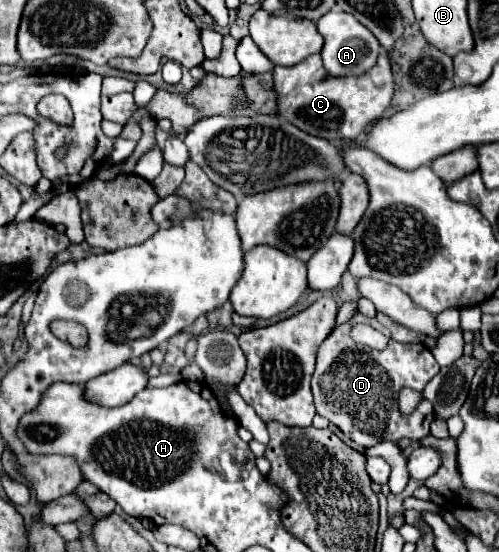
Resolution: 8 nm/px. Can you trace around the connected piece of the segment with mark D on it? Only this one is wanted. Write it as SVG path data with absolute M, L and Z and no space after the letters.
M360 312L352 316L350 322L338 326L318 348L316 368L312 374L312 394L316 412L324 418L328 418L334 426L338 426L344 436L354 440L356 444L370 448L376 446L382 440L398 442L400 438L420 440L430 434L430 422L434 420L432 404L422 398L418 402L414 414L404 416L398 410L398 394L402 388L412 388L416 392L424 392L424 386L428 380L432 380L440 366L434 360L432 352L418 344L398 344L390 340L386 350L374 350L362 344L356 344L350 338L352 324L366 322L380 330L384 336L390 336L388 328L384 328L376 318L368 318Z

